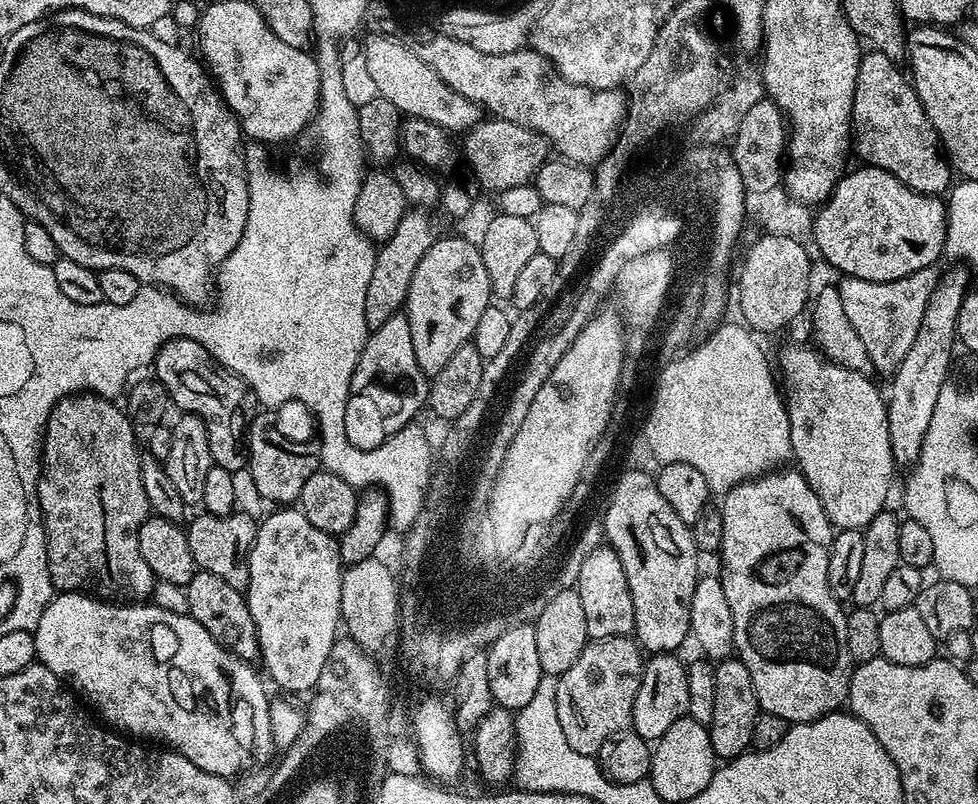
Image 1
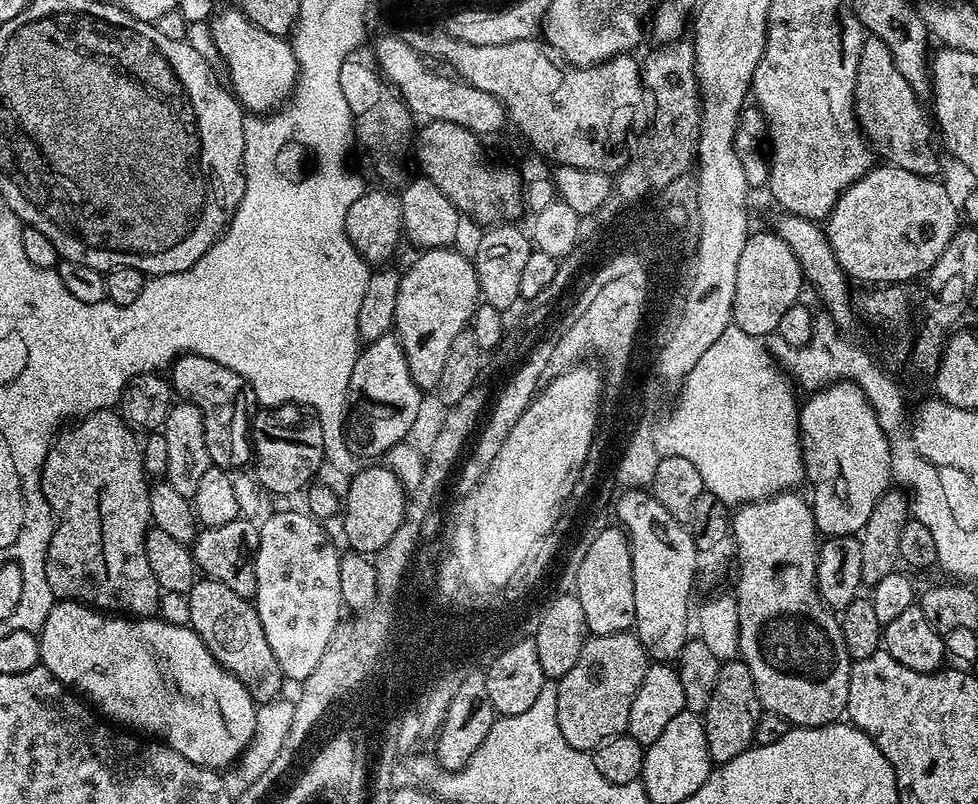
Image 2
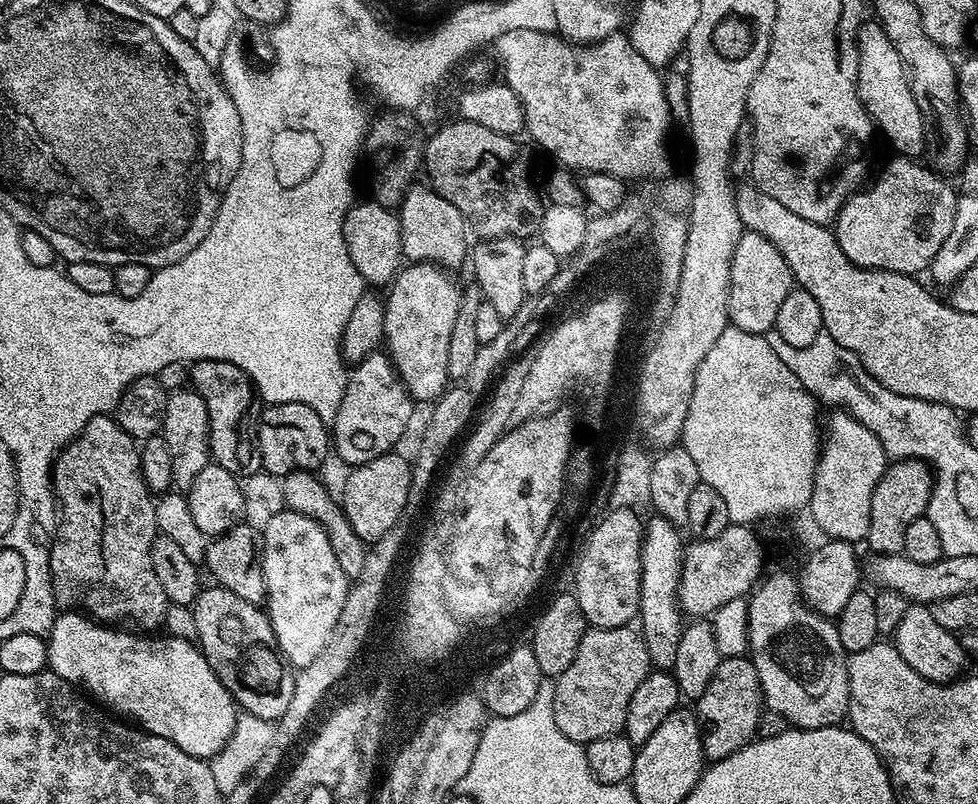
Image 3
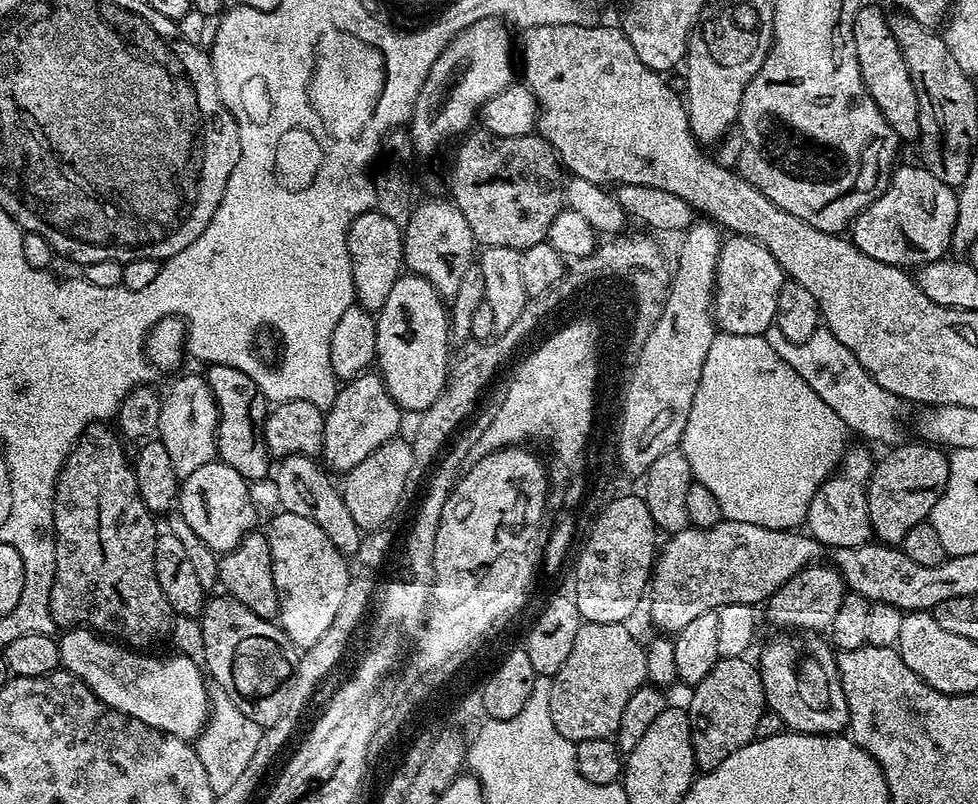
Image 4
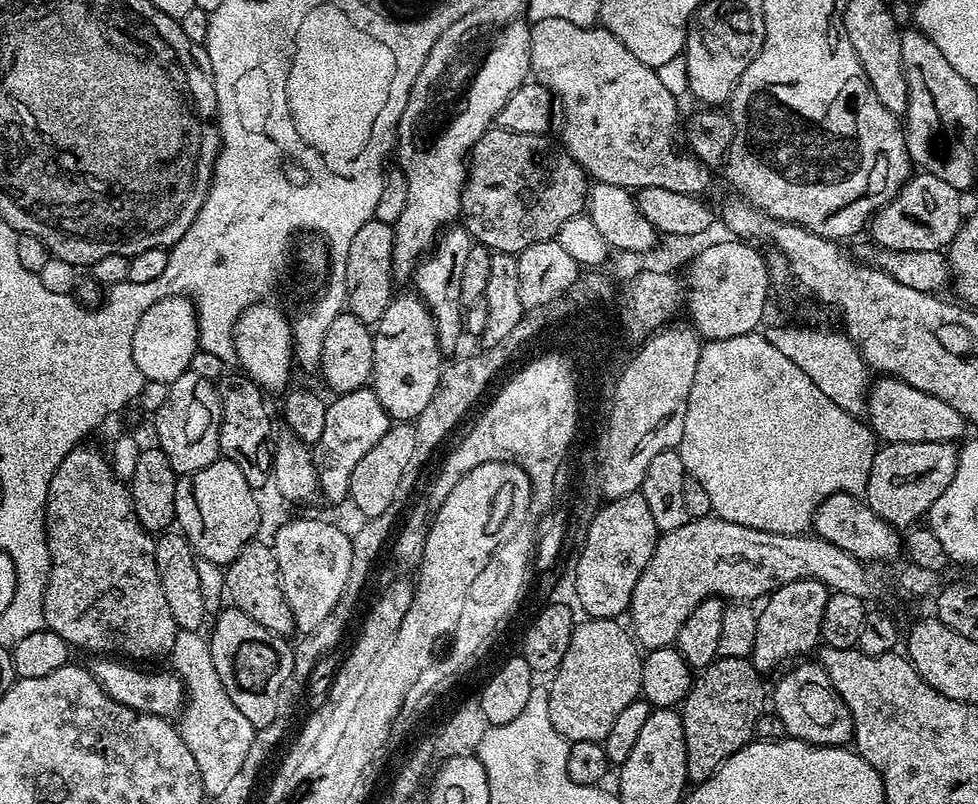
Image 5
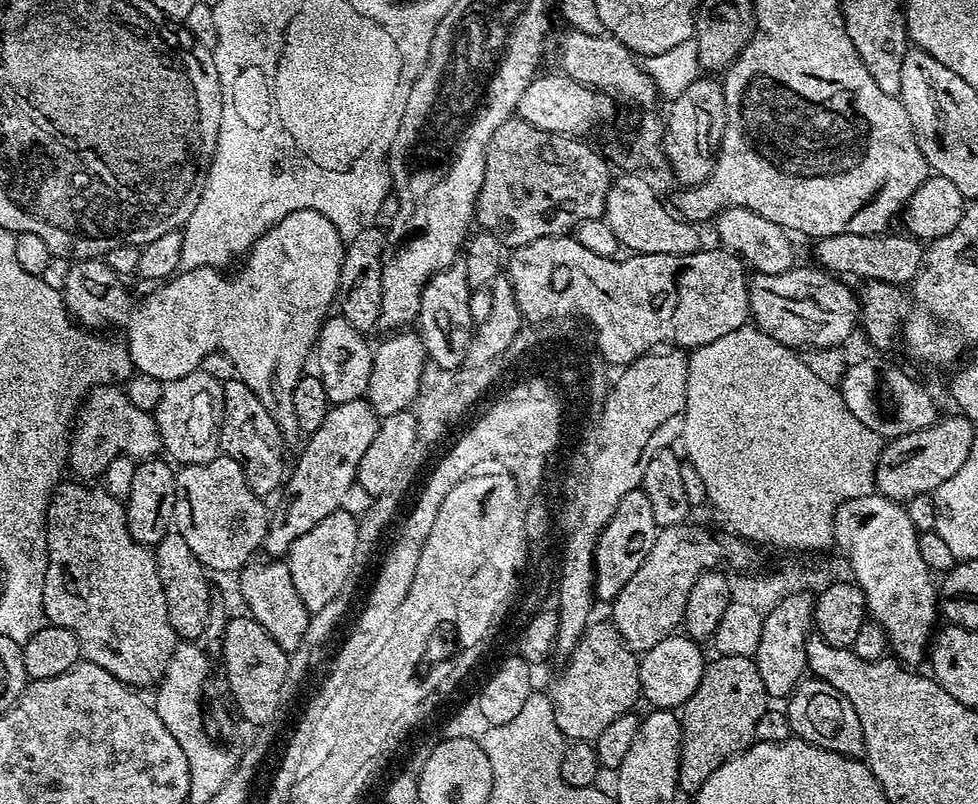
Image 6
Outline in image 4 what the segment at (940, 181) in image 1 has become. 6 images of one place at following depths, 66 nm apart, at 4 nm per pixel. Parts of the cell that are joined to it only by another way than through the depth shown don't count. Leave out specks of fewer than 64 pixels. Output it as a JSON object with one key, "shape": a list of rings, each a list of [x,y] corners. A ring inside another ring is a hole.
{"shape":[[[861,6],[852,23],[852,29],[854,30],[854,50],[858,58],[862,82],[870,98],[874,98],[882,118],[890,122],[894,134],[900,137],[901,141],[915,141],[920,134],[918,98],[914,94],[914,82],[910,82],[910,70],[906,70],[902,50],[898,50],[898,38],[890,34],[886,12],[880,8]]]}

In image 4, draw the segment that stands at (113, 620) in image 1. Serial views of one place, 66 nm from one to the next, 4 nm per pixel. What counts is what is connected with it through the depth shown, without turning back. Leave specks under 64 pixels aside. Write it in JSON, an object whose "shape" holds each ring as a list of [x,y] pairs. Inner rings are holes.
{"shape":[[[87,626],[67,629],[58,643],[60,668],[86,682],[106,706],[189,742],[195,741],[207,724],[209,685],[201,665],[193,657],[171,654],[159,660],[156,656],[143,656],[140,653],[143,651],[101,638]]]}

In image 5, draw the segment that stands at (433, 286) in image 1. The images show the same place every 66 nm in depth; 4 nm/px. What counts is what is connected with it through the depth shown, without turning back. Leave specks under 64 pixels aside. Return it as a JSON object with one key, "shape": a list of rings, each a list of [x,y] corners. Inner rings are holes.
{"shape":[[[393,295],[390,306],[386,306],[386,314],[374,325],[374,366],[372,367],[372,378],[370,387],[378,402],[387,410],[389,417],[396,422],[415,422],[422,410],[430,406],[430,398],[434,398],[435,391],[438,390],[440,373],[442,371],[442,361],[440,355],[442,349],[438,342],[436,327],[432,321],[432,315],[428,313],[428,308],[419,295],[412,296]]]}

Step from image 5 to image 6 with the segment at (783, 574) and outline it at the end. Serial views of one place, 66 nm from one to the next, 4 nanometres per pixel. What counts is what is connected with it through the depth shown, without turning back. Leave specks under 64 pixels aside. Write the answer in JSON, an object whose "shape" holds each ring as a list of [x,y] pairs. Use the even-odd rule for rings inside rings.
{"shape":[[[685,522],[659,529],[646,562],[626,582],[618,598],[611,601],[611,621],[628,648],[637,654],[647,652],[677,631],[683,623],[689,594],[703,572],[717,569],[724,560],[730,567],[736,568],[732,570],[746,570],[754,560],[756,550],[749,541],[735,534],[716,538],[710,531],[690,525]]]}

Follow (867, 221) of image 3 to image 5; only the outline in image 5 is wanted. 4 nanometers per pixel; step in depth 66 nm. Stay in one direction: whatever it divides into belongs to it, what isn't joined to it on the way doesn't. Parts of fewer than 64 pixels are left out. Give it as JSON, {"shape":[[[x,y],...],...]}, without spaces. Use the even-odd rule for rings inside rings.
{"shape":[[[921,171],[908,177],[900,193],[870,221],[871,243],[894,250],[930,250],[938,252],[947,249],[958,234],[962,223],[960,216],[961,193],[954,186],[934,178],[934,174]]]}

